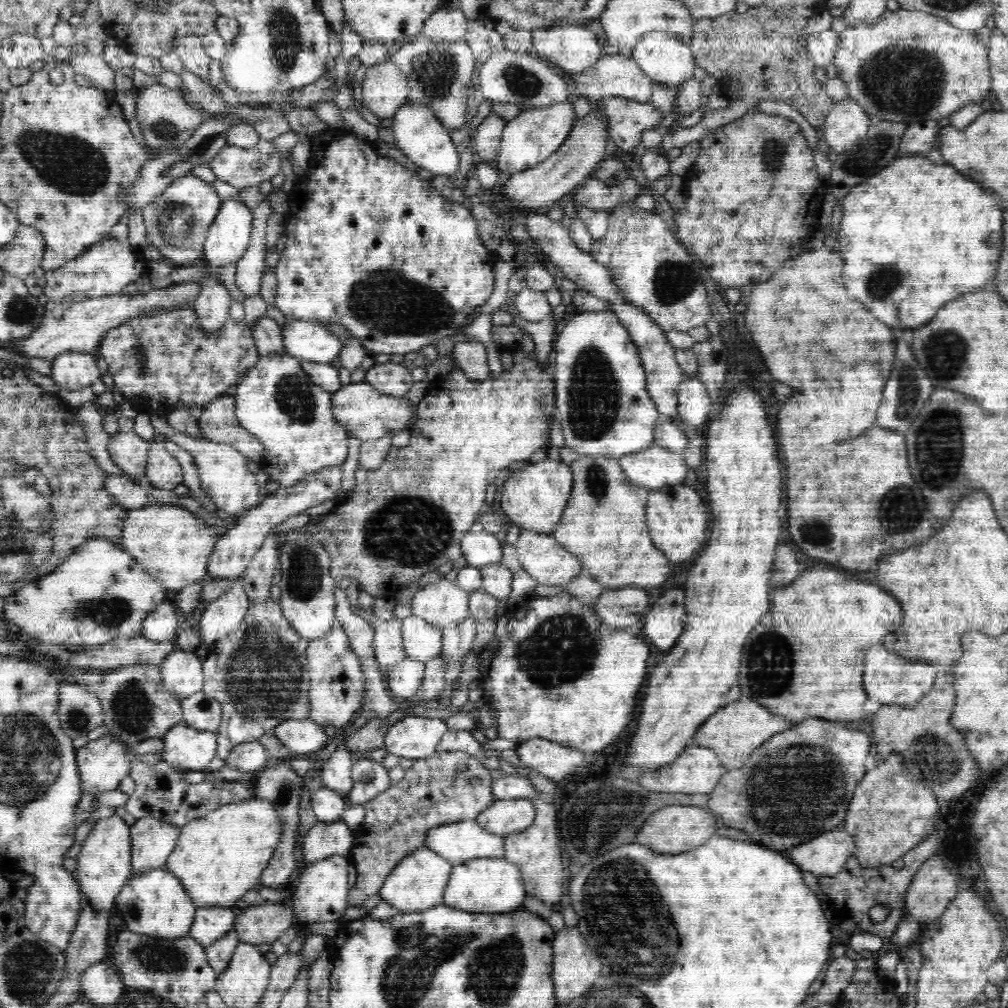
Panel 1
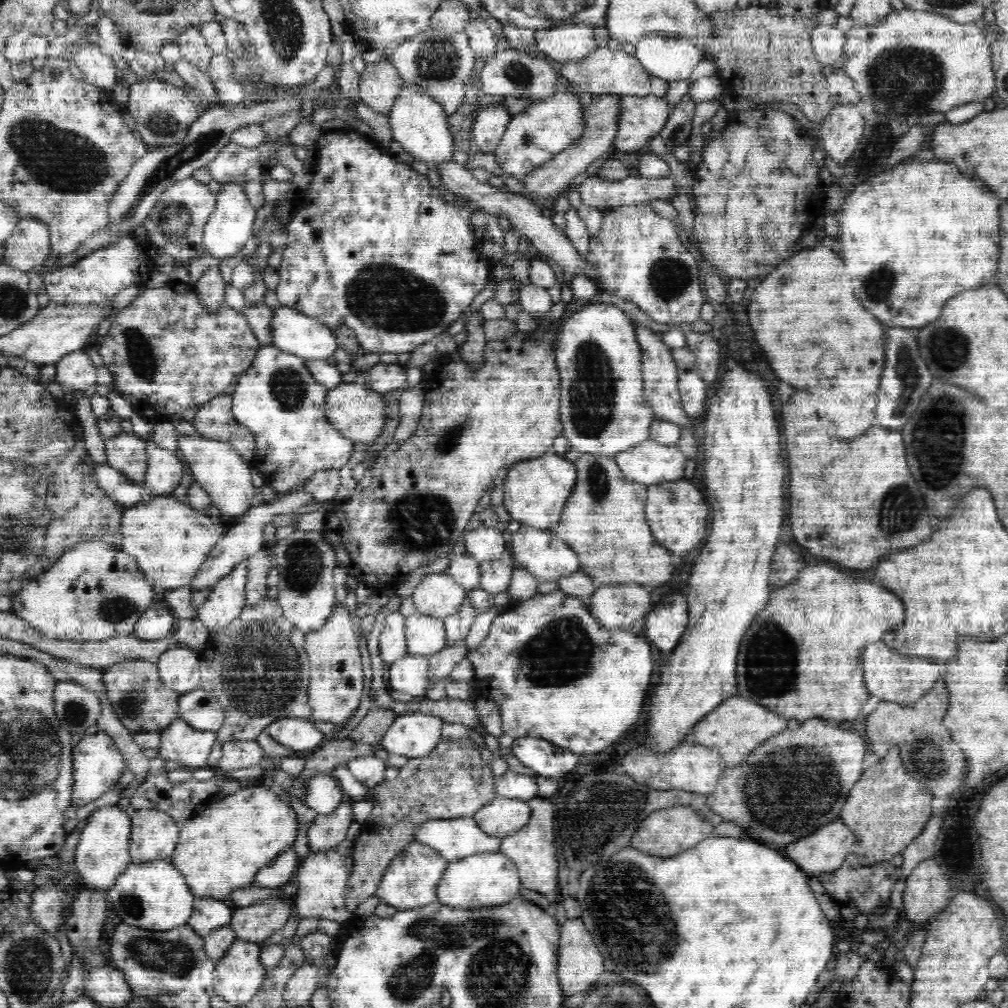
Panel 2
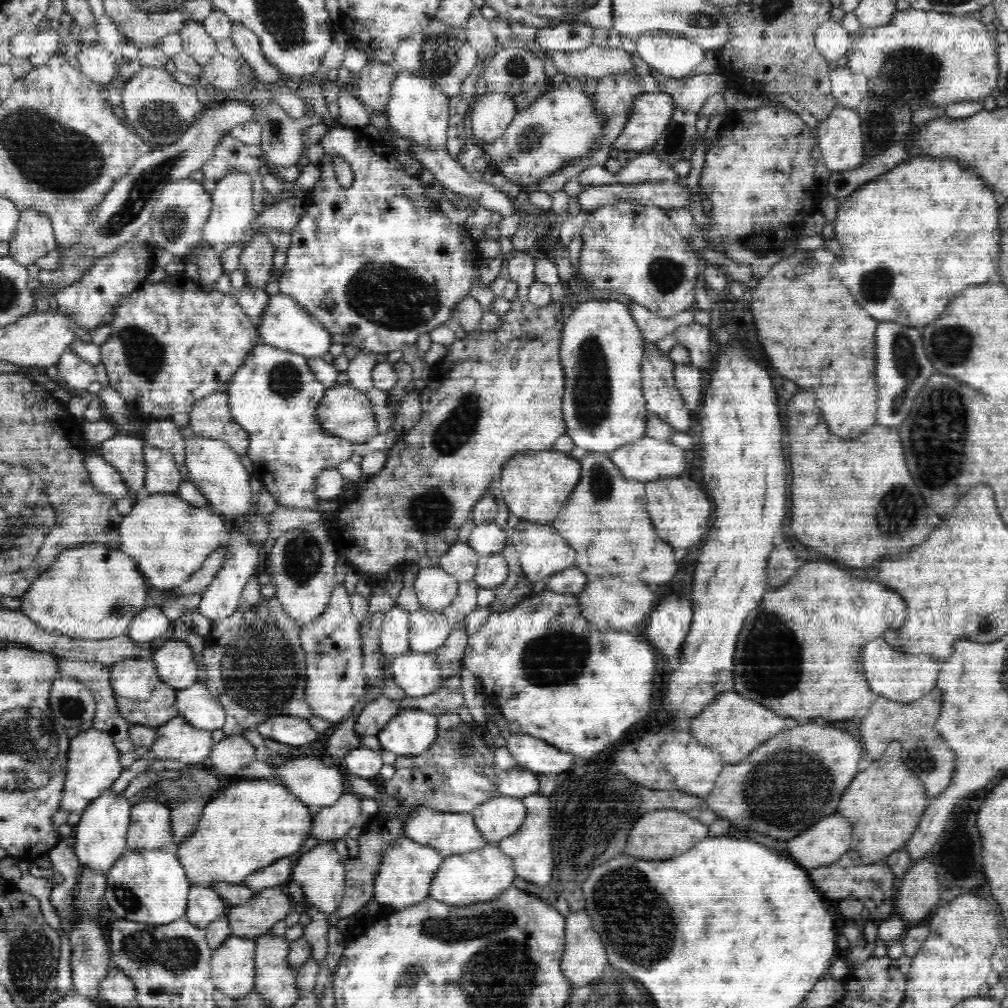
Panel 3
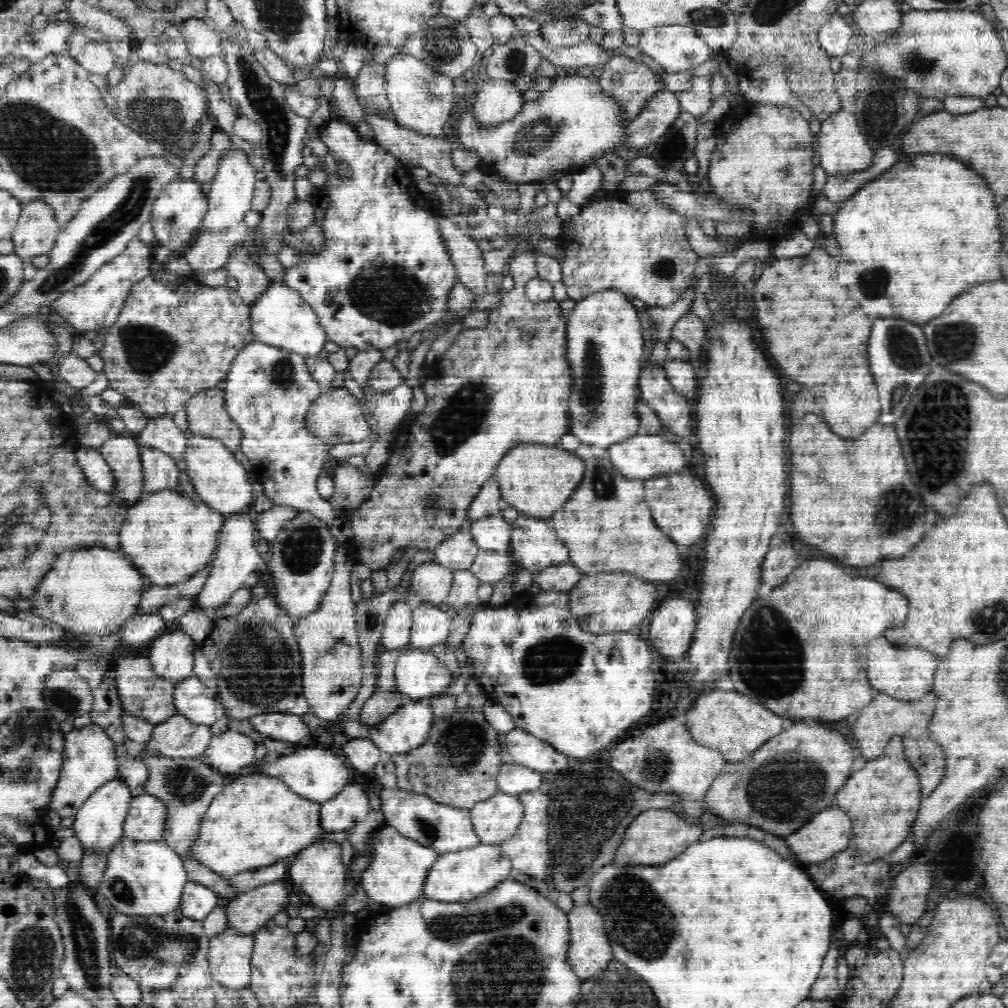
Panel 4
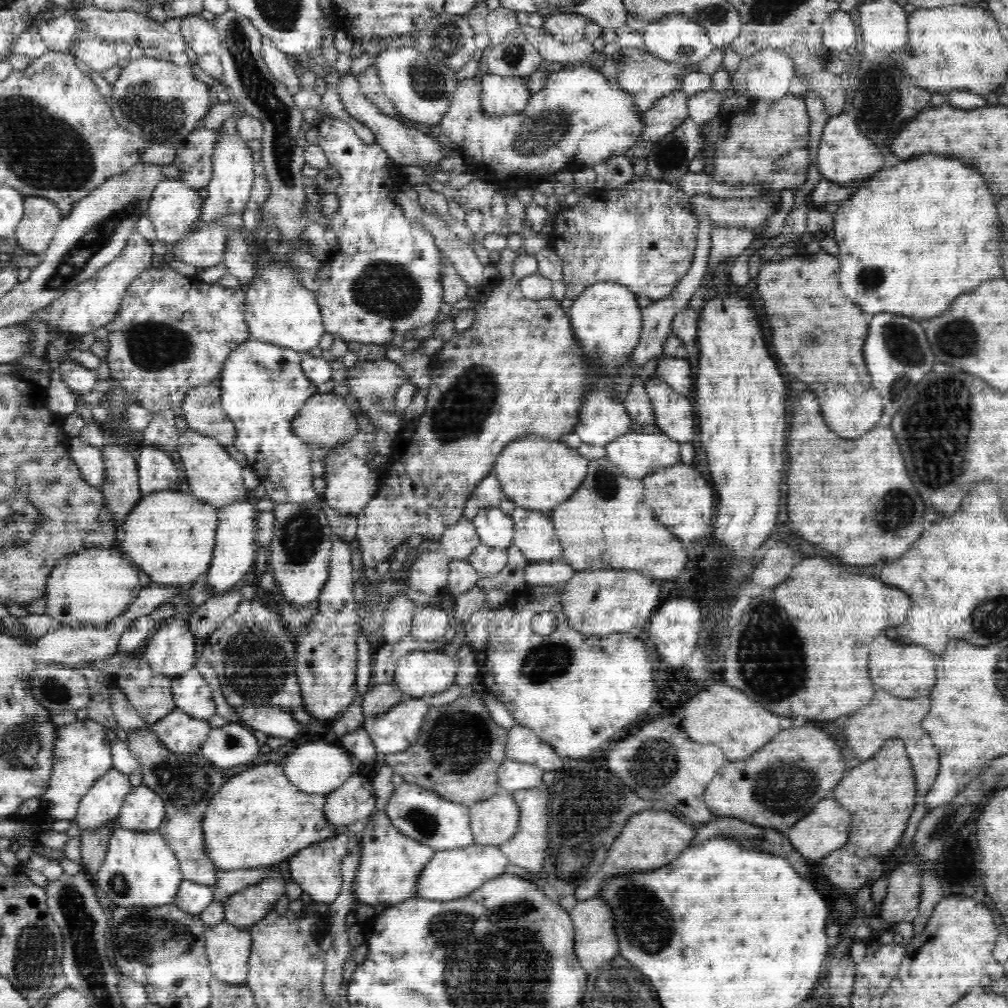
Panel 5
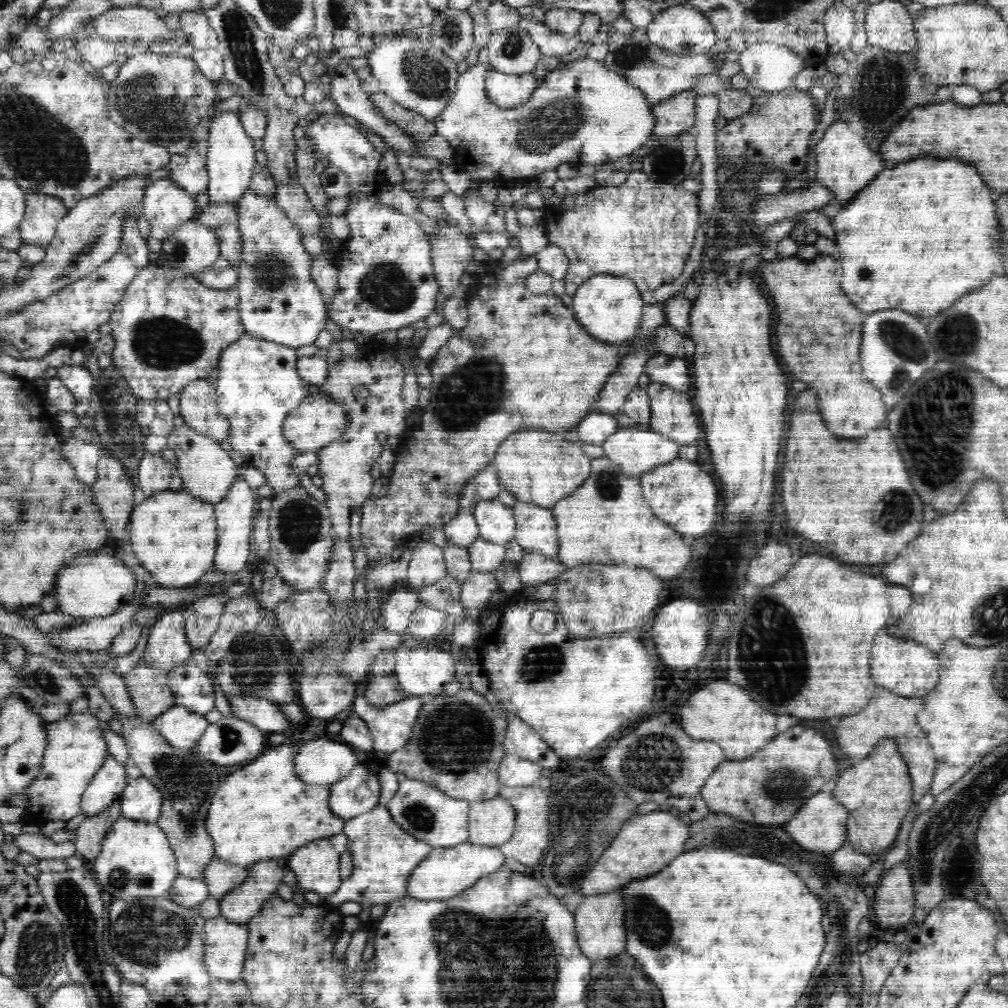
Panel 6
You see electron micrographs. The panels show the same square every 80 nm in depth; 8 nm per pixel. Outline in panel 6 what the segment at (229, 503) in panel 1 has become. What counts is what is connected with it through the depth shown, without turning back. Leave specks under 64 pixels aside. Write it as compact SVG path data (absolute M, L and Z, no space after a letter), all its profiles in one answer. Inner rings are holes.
M187 425L175 428L166 438L168 448L176 453L177 469L184 490L213 505L220 500L224 500L225 493L230 492L230 488L232 488L233 478L238 468L235 466L234 460L228 456L226 450L222 450L219 442L199 434Z

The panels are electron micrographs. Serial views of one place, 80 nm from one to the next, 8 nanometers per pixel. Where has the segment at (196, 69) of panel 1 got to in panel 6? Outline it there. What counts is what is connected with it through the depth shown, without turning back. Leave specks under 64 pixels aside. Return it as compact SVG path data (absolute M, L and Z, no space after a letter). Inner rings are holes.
M189 9L180 13L179 28L188 37L194 50L217 49L218 36L202 10Z

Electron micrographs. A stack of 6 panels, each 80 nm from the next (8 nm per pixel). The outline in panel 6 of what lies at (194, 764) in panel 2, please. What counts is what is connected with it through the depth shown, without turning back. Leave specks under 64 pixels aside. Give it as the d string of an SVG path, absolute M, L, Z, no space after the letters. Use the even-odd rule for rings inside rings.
M174 704L152 721L153 727L174 748L194 750L209 722L203 713Z

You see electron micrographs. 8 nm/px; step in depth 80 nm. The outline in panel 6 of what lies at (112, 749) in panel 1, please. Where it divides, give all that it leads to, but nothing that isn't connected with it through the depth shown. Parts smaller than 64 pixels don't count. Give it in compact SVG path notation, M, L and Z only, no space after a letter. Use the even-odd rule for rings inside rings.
M89 711L82 714L70 713L66 718L45 722L45 750L36 777L24 790L29 796L30 806L26 810L37 812L43 820L68 821L81 812L81 800L108 753L104 731Z

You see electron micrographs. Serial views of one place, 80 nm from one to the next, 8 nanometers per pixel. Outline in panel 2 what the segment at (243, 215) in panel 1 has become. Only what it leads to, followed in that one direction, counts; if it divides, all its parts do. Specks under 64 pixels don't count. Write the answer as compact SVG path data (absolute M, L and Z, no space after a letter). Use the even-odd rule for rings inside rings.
M224 182L222 191L216 195L216 206L204 226L203 241L200 244L201 250L216 258L230 258L238 254L244 244L250 240L252 228L256 222L257 208L247 200L247 184L241 182Z

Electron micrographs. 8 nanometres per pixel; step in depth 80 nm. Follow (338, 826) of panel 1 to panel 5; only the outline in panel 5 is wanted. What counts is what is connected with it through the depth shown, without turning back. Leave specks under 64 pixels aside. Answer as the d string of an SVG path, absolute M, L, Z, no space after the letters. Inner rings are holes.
M352 776L348 777L344 784L340 788L331 791L326 796L326 802L324 805L324 812L326 812L327 820L331 824L340 824L347 826L352 824L361 818L368 817L376 811L375 802L376 798L373 795L374 786L364 778L364 776Z

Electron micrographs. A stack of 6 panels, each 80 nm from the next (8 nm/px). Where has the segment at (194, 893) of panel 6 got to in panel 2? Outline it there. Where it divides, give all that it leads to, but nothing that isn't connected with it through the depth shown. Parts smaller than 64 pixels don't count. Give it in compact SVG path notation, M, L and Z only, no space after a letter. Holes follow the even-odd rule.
M194 897L188 925L205 940L214 930L231 925L234 908L231 903L217 898Z

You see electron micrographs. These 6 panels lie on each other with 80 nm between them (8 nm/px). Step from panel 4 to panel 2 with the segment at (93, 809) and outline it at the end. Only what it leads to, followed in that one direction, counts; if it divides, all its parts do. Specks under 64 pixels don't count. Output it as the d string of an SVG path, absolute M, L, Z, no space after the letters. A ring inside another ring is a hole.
M118 804L97 809L87 818L89 821L80 831L80 840L75 850L76 871L80 886L99 888L108 894L110 886L117 880L118 874L130 864L129 837L131 836L131 818Z

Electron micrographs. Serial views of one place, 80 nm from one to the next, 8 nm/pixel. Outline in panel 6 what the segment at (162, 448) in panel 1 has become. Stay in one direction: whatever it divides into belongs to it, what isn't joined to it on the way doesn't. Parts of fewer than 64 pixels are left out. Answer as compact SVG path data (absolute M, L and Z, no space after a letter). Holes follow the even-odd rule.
M144 452L137 470L135 486L141 497L166 489L184 489L176 466L168 464L160 453Z

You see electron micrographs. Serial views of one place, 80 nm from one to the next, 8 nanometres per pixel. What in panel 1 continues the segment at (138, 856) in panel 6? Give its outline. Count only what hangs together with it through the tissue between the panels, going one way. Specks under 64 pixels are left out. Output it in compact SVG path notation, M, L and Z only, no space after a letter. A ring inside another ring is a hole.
M163 866L151 872L134 873L117 897L115 910L126 921L128 930L146 936L175 940L186 937L191 932L198 909L192 903L192 898L188 897L180 878Z

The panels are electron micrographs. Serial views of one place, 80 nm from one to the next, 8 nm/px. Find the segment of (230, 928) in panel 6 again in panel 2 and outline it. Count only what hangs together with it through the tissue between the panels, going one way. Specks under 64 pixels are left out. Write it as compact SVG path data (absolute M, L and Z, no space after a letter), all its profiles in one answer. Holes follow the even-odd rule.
M237 939L215 964L215 995L230 1005L248 1005L265 985L260 944Z

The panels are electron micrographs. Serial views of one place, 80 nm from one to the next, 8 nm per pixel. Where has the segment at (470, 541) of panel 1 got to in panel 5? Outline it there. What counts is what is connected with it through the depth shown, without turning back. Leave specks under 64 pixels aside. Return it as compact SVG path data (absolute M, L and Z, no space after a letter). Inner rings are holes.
M498 506L480 511L472 523L481 544L492 548L510 548L513 545L515 531L513 516L504 514Z

